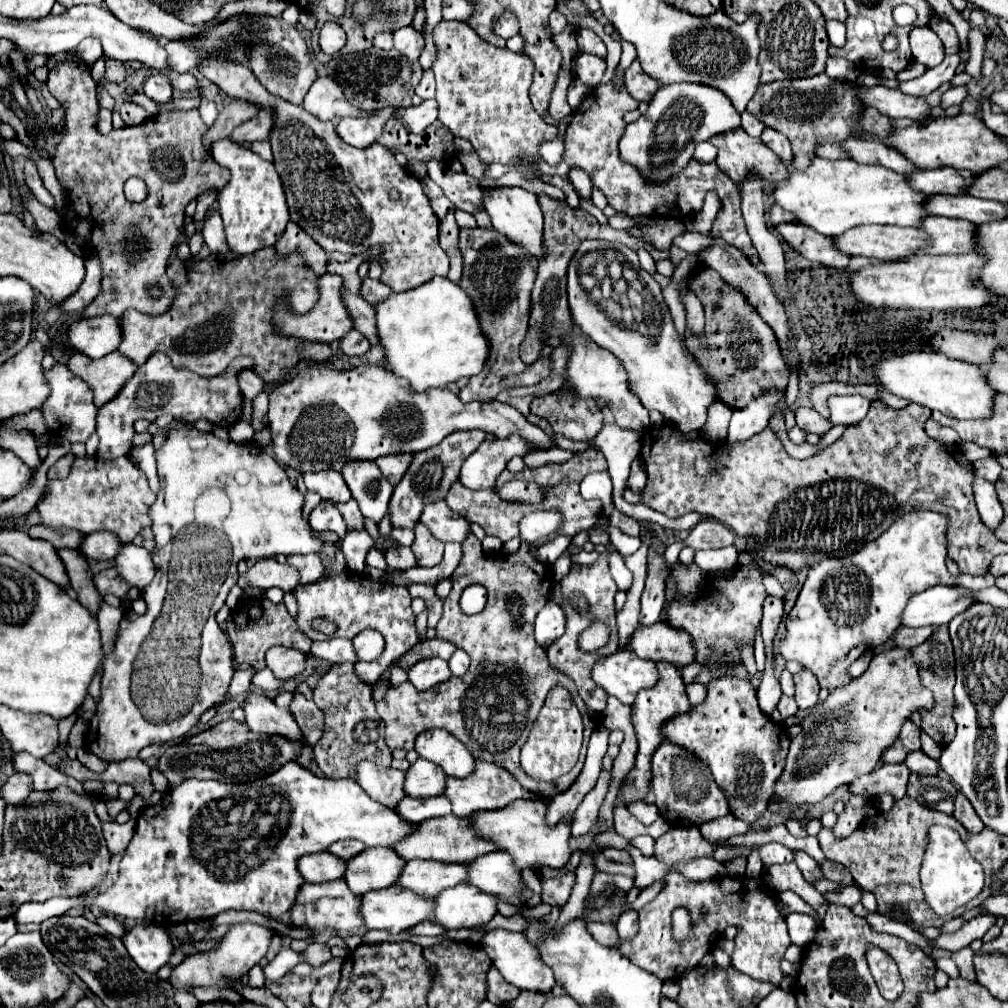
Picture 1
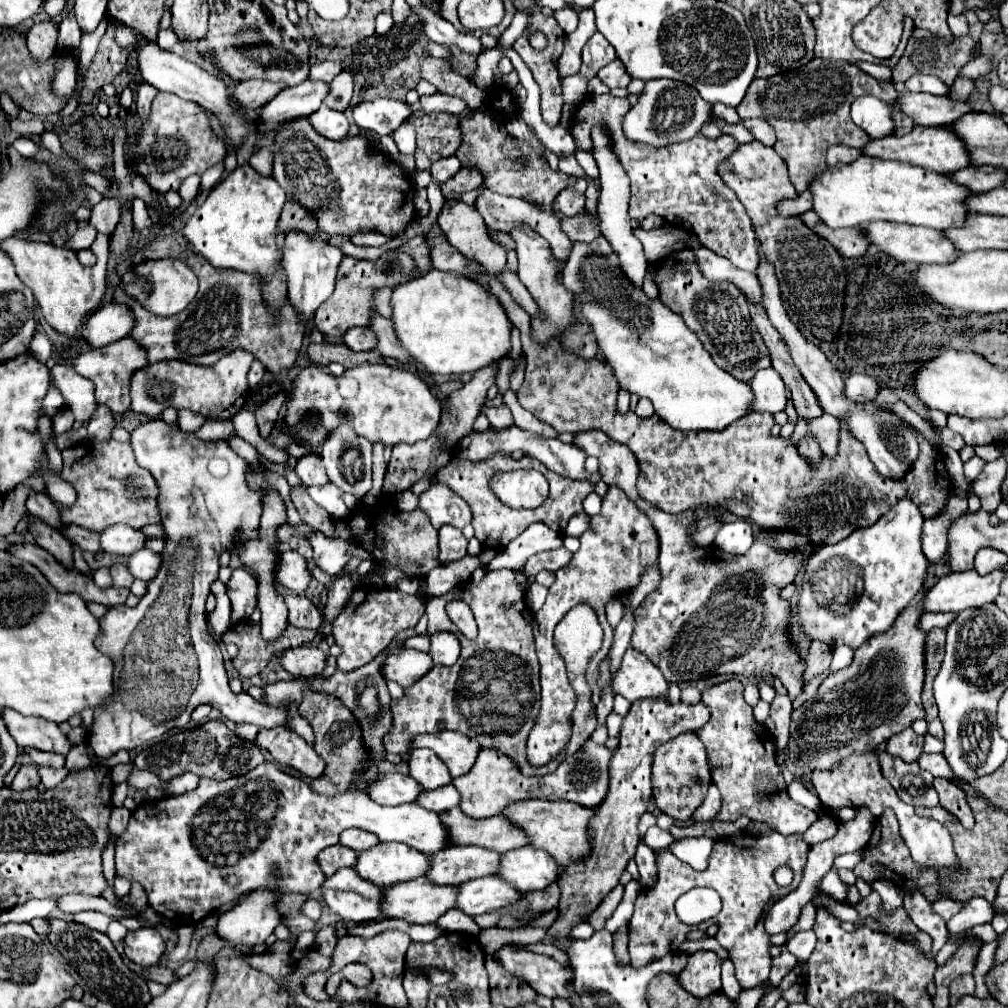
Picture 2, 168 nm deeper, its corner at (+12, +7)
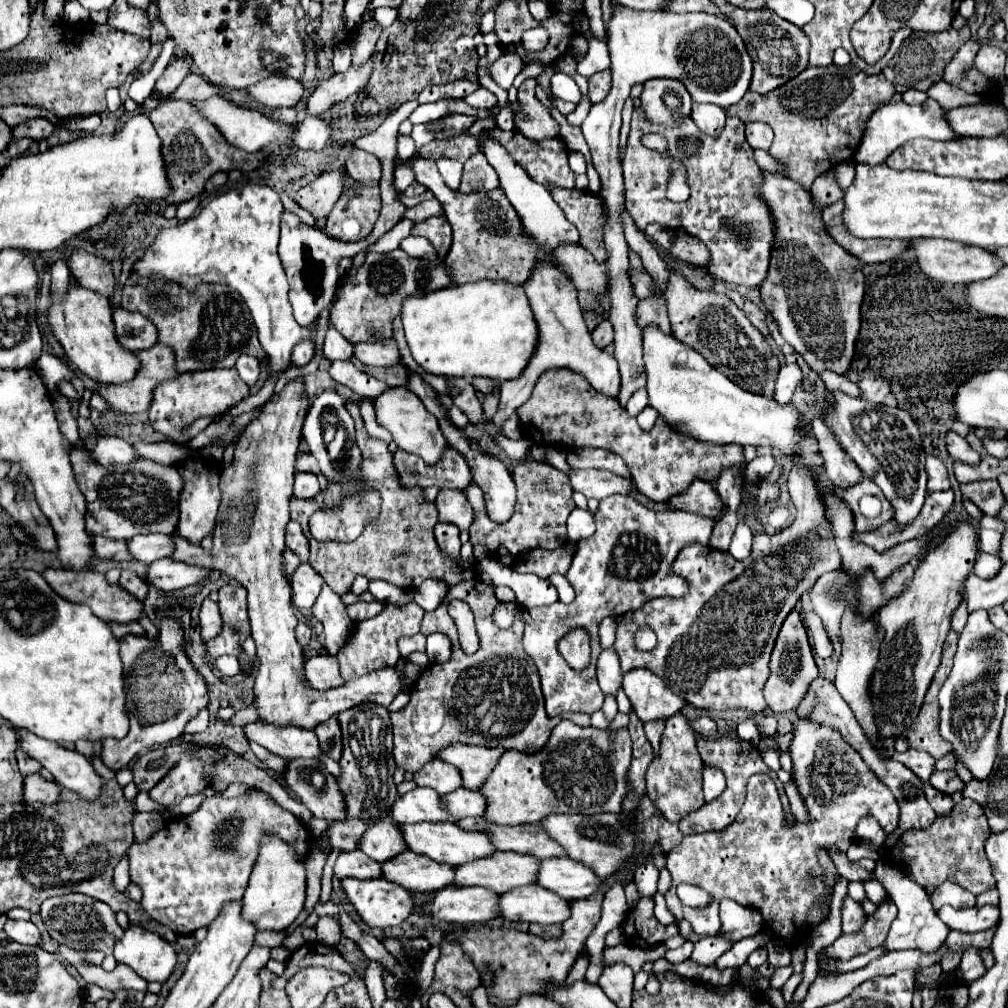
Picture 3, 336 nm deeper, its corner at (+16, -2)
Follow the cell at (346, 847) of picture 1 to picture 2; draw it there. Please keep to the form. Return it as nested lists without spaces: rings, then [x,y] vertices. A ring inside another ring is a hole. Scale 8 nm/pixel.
[[[348,828],[340,834],[340,844],[342,846],[348,846],[356,852],[362,852],[362,850],[368,850],[372,846],[376,846],[380,840],[376,840],[374,834],[368,834],[366,830],[356,830],[356,828]]]

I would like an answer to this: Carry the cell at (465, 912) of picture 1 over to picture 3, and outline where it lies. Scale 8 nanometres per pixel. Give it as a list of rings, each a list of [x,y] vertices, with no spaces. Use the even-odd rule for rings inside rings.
[[[524,885],[498,895],[498,915],[506,923],[562,923],[568,919],[568,901],[536,885]]]

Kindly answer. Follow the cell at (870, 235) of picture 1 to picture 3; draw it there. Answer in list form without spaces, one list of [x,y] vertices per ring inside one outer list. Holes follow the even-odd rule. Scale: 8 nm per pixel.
[[[912,239],[910,247],[914,253],[918,269],[928,275],[934,281],[940,283],[954,283],[954,285],[966,285],[972,281],[988,279],[996,275],[996,269],[1000,269],[1004,263],[992,255],[992,251],[982,249],[982,247],[970,247],[964,243],[948,241],[948,239]]]

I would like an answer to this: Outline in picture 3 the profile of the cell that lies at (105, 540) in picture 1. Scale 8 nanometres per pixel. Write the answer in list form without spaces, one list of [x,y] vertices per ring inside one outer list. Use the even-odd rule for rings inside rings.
[[[136,535],[126,541],[126,547],[128,547],[132,559],[148,565],[156,559],[170,557],[174,543],[172,543],[170,535]]]

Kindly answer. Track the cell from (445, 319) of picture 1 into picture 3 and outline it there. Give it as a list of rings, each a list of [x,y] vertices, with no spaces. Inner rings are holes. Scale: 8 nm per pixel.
[[[474,281],[430,291],[422,297],[410,295],[402,303],[402,325],[414,361],[432,375],[440,377],[488,377],[494,381],[516,379],[536,345],[536,323],[522,285],[504,281]]]

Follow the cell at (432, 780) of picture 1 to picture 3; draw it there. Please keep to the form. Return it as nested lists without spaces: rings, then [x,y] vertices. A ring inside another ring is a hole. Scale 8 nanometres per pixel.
[[[432,759],[420,771],[416,771],[414,781],[418,787],[430,787],[440,795],[446,795],[460,787],[460,775],[456,773],[456,767],[440,759]]]

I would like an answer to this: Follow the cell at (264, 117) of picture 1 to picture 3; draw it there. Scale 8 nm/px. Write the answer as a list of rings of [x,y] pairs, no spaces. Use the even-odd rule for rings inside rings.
[[[366,61],[362,67],[350,67],[346,73],[332,75],[330,79],[320,81],[312,91],[312,95],[306,99],[304,113],[320,115],[330,111],[336,103],[344,101],[360,87],[364,87],[364,81],[368,81],[370,73],[372,73],[372,61]]]

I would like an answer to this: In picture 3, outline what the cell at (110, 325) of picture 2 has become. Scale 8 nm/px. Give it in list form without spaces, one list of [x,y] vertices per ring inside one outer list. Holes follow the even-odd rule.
[[[116,307],[112,313],[118,343],[132,353],[148,349],[156,343],[156,327],[140,313],[130,313],[124,307]]]

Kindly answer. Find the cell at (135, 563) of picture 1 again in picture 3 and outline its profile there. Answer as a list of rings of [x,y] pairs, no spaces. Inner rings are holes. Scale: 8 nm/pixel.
[[[158,559],[148,565],[148,575],[146,581],[160,591],[174,591],[186,585],[194,585],[206,577],[208,569],[204,567],[192,567],[180,561],[172,559]]]

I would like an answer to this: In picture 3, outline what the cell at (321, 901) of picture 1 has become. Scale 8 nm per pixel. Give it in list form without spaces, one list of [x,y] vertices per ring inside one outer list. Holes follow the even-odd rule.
[[[342,879],[342,891],[368,927],[396,927],[414,911],[412,895],[384,879]]]

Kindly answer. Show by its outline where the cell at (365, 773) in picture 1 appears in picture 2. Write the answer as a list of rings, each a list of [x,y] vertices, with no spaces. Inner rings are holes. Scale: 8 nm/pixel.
[[[380,774],[370,786],[370,796],[382,806],[400,806],[406,802],[416,802],[424,788],[414,782],[414,778],[404,774]]]

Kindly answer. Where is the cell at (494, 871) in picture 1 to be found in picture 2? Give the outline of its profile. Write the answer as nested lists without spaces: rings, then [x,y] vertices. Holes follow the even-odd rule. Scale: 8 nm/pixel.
[[[524,846],[502,856],[498,876],[522,892],[532,892],[544,890],[548,884],[558,882],[564,870],[566,868],[560,868],[546,850]]]

